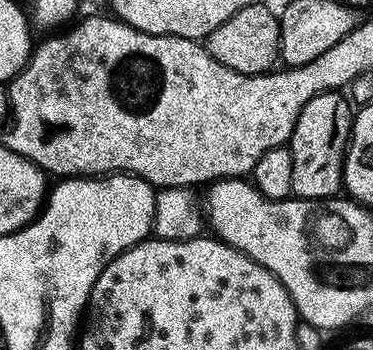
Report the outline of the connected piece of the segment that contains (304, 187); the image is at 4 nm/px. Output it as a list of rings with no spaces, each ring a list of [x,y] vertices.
[[[338,90],[316,94],[316,98],[309,100],[304,110],[300,110],[300,118],[288,141],[292,154],[290,191],[295,197],[328,200],[343,191],[342,167],[346,161],[346,149],[350,146],[350,125],[353,122],[351,101]]]

